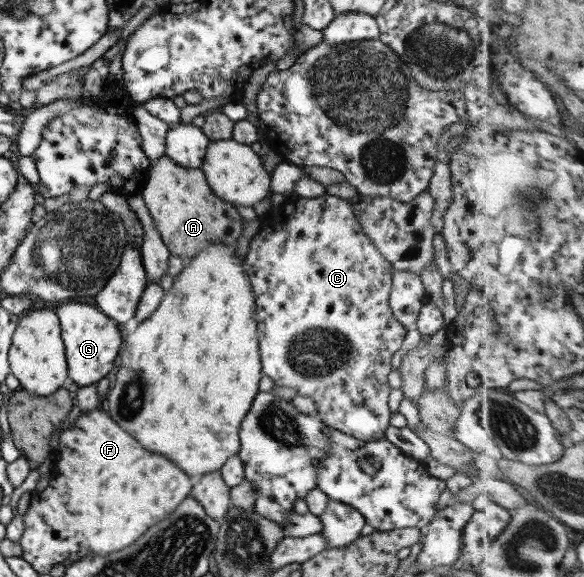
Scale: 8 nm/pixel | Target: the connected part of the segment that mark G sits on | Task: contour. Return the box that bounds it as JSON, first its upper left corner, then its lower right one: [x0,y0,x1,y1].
[54,303,121,387]

